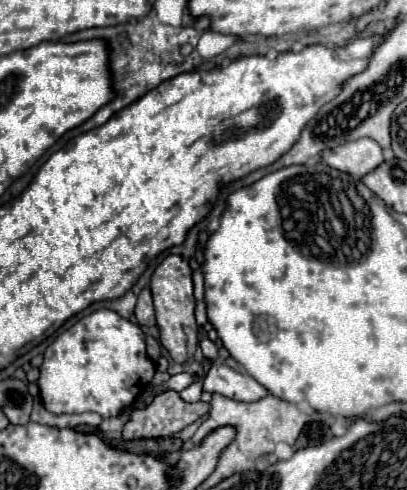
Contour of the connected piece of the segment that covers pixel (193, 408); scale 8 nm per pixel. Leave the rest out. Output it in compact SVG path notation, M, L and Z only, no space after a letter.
M164 390L154 396L152 404L146 408L132 410L128 422L122 428L120 440L140 440L140 438L168 438L196 422L210 410L206 402L184 402L178 392Z

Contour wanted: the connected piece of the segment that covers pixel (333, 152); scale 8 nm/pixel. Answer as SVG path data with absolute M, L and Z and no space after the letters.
M360 138L340 144L338 148L330 148L330 152L322 152L322 160L328 166L338 168L340 172L346 172L354 178L362 178L372 172L384 160L384 156L382 148L374 140Z

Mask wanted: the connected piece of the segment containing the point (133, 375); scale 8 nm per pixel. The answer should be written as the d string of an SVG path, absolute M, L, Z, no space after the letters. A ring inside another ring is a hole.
M102 308L78 320L46 348L38 378L40 398L52 414L96 412L102 418L114 418L134 404L136 396L150 384L154 372L156 366L146 356L140 326Z

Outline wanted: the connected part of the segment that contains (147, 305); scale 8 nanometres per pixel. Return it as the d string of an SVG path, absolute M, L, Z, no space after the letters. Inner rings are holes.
M144 288L138 296L138 304L136 304L136 320L140 326L156 326L156 320L154 320L154 306L152 306L152 294L150 294L150 288Z

